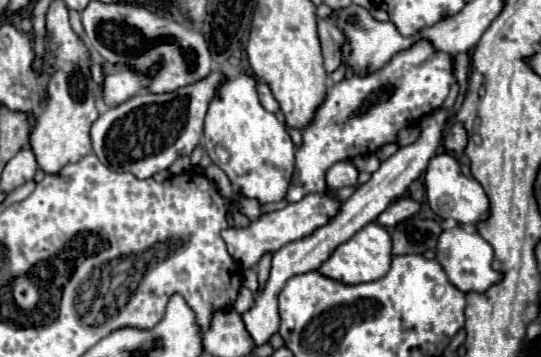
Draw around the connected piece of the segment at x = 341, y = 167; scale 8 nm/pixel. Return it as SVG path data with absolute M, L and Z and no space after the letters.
M338 161L326 171L326 185L330 189L342 189L348 185L356 185L358 169L352 161Z

